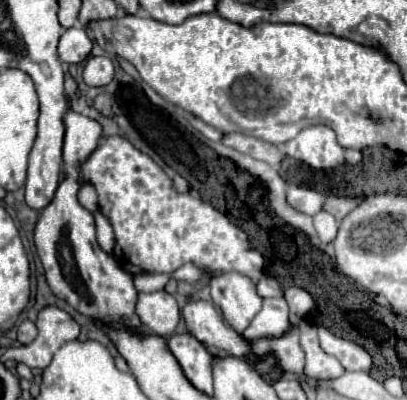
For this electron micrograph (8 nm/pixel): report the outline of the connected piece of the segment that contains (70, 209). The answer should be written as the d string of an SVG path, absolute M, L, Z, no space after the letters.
M69 111L65 115L65 141L63 141L63 181L59 183L53 201L39 211L39 219L35 223L33 241L37 247L37 255L47 271L47 283L51 291L67 301L81 315L95 319L99 323L113 323L117 319L125 319L125 325L141 331L141 321L135 315L137 289L133 285L133 277L125 273L113 257L109 257L95 241L95 217L91 211L79 205L77 193L83 185L81 165L87 157L97 149L99 139L103 137L103 127L91 117Z

